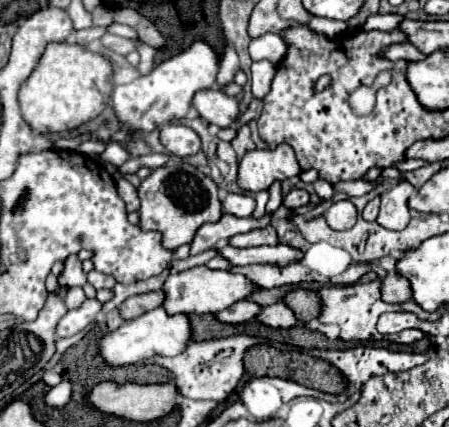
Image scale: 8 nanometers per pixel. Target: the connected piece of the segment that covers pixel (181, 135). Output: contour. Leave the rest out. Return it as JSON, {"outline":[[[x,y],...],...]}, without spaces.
{"outline":[[[165,124],[161,126],[161,144],[169,154],[187,158],[201,150],[201,140],[195,130],[183,124]]]}

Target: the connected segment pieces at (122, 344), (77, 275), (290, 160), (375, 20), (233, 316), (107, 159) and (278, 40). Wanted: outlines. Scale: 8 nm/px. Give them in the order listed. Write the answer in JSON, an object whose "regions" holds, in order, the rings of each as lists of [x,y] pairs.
{"regions":[[[[155,308],[141,314],[139,318],[127,320],[117,330],[107,332],[97,346],[99,346],[99,356],[109,366],[125,366],[125,364],[143,362],[155,354],[177,356],[177,352],[183,352],[185,344],[189,344],[189,336],[191,336],[191,326],[187,316],[167,316],[163,308]]],[[[73,254],[65,260],[65,268],[63,268],[63,272],[59,274],[57,280],[59,280],[59,286],[63,286],[63,288],[83,286],[87,282],[87,276],[81,268],[81,260],[77,258],[77,254]]],[[[279,144],[277,148],[251,150],[239,162],[239,186],[245,192],[269,190],[275,180],[285,180],[301,174],[293,148]]],[[[375,14],[371,18],[367,18],[367,22],[363,24],[363,30],[381,30],[381,32],[391,32],[399,26],[403,18],[399,14]]],[[[241,300],[241,302],[235,302],[229,308],[217,312],[215,318],[225,324],[243,324],[243,322],[253,320],[253,316],[257,316],[259,310],[261,310],[259,304],[253,304],[249,300]]],[[[119,142],[107,144],[105,152],[101,152],[101,156],[99,156],[99,160],[103,164],[113,164],[113,166],[121,166],[127,158],[129,158],[129,154],[127,154],[127,150]]],[[[263,34],[249,42],[249,56],[253,60],[269,60],[279,64],[287,54],[287,44],[279,34]]]]}

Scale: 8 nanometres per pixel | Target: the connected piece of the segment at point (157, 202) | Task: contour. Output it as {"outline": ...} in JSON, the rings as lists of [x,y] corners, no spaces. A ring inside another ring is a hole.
{"outline":[[[173,162],[153,170],[143,182],[139,192],[139,228],[155,230],[161,234],[161,244],[167,250],[175,250],[183,244],[191,244],[195,232],[205,222],[217,222],[221,218],[221,200],[215,182],[189,162]]]}

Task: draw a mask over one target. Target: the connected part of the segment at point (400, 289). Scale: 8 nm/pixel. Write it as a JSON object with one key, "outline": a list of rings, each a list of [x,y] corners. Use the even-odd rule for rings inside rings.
{"outline":[[[391,272],[381,280],[381,300],[383,302],[401,304],[401,302],[407,302],[409,298],[411,298],[409,280],[399,276],[397,272]]]}

